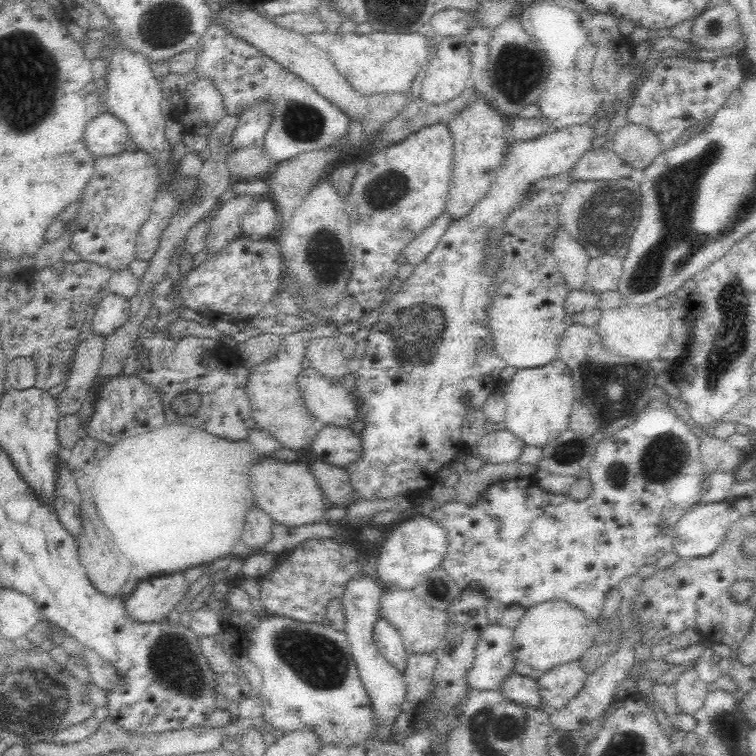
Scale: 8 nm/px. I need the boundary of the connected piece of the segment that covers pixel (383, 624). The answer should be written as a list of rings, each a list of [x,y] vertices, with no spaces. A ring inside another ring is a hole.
[[[380,616],[374,623],[372,639],[382,657],[402,673],[408,664],[409,656],[406,655],[401,636],[396,628]]]

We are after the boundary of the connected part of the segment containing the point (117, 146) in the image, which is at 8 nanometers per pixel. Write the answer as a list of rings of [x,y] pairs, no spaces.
[[[103,110],[86,125],[83,141],[95,158],[102,158],[126,150],[128,138],[125,124],[112,113]]]

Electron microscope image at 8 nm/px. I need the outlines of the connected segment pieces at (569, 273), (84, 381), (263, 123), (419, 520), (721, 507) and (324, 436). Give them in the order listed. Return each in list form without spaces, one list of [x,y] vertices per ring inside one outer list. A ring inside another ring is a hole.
[[[561,225],[552,235],[553,250],[559,261],[559,271],[570,290],[580,290],[586,282],[587,264],[589,255],[583,246]]]
[[[86,333],[75,348],[65,388],[56,398],[61,415],[77,414],[93,386],[104,348],[104,336]]]
[[[263,101],[240,113],[230,139],[230,150],[252,145],[262,147],[271,121],[271,109],[270,101]]]
[[[419,513],[388,532],[377,557],[377,580],[383,589],[413,590],[428,574],[441,566],[448,550],[444,528],[427,515]]]
[[[731,500],[694,505],[676,524],[673,551],[684,559],[712,555],[725,540],[734,516]]]
[[[324,425],[308,446],[318,460],[345,468],[360,460],[362,441],[360,436],[348,427]]]

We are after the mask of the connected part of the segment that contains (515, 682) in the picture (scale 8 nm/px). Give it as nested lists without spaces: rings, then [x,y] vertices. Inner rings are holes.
[[[517,673],[508,674],[497,690],[508,700],[513,700],[523,707],[546,709],[540,697],[539,684],[535,678],[530,676],[522,676]]]

